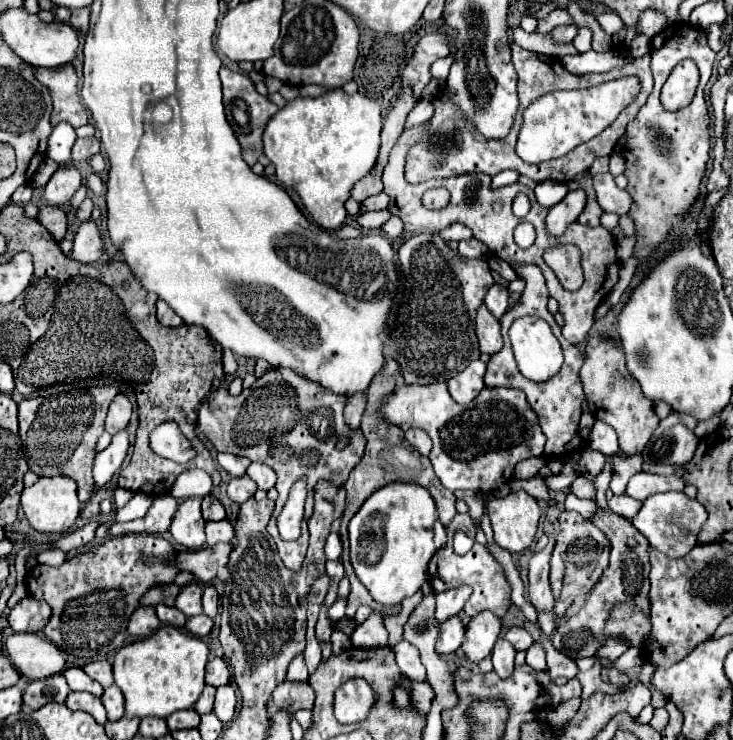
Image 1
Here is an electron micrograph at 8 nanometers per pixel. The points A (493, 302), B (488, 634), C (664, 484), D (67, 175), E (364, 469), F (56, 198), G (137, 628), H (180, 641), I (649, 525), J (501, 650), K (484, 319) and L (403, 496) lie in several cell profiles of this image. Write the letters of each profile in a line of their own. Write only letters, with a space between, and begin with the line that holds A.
A
B
C
D F
E
G
H
I
J
K
L

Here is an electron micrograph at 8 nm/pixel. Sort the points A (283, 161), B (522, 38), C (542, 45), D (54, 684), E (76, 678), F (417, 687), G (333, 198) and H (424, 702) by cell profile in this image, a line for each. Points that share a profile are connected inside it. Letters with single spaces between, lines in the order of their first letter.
A G
B C
D
E
F H

